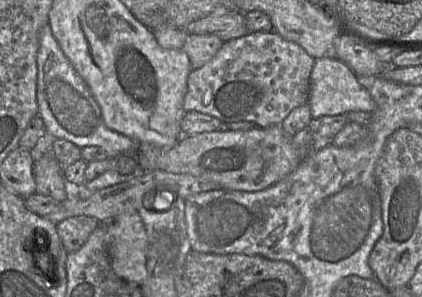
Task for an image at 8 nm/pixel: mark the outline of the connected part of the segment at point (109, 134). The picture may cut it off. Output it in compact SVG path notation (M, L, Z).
M46 24L39 33L37 53L37 103L48 135L54 139L65 139L80 149L86 146L102 148L109 158L137 153L140 172L158 169L158 159L166 149L150 143L138 143L134 139L109 129L102 117L101 109L85 81L78 75L55 39L51 27Z

